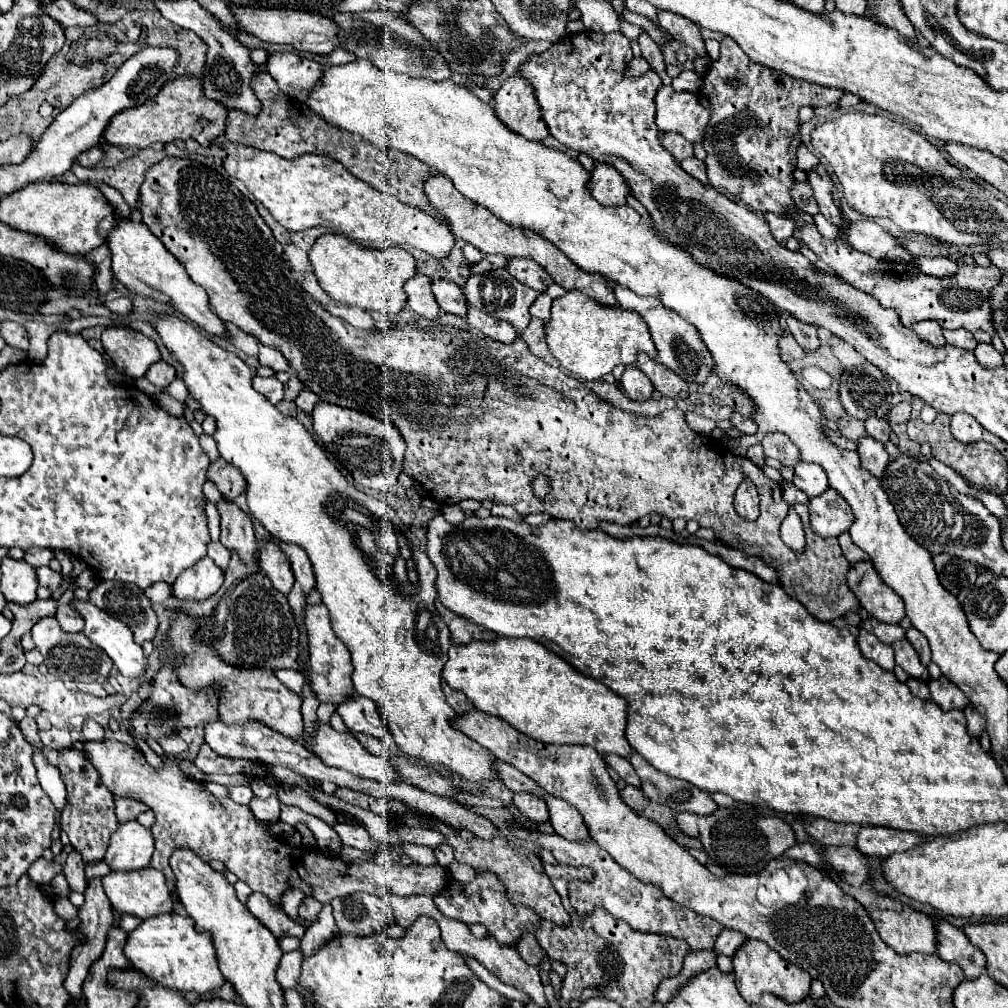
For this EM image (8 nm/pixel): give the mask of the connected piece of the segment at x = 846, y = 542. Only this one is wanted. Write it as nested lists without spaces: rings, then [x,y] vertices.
[[[849,533],[839,535],[839,545],[841,545],[843,555],[847,557],[847,561],[849,561],[851,565],[855,565],[857,561],[869,561],[869,559],[867,559],[867,553],[863,553],[863,551],[861,551],[853,541],[851,541]]]

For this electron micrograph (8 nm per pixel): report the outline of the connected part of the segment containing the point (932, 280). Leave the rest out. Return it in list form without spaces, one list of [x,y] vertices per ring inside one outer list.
[[[805,223],[801,229],[795,229],[793,237],[807,245],[821,261],[825,261],[837,277],[853,285],[855,289],[875,297],[883,307],[891,307],[899,313],[899,319],[905,327],[923,321],[933,319],[943,329],[967,329],[977,331],[983,329],[987,333],[993,333],[991,325],[991,309],[987,305],[987,293],[999,283],[1001,271],[995,269],[995,265],[981,267],[977,263],[961,263],[957,273],[951,277],[927,277],[915,269],[913,263],[897,263],[897,261],[879,261],[873,257],[867,257],[855,249],[847,249],[845,245],[835,245],[833,241],[827,241],[819,235],[813,223]]]

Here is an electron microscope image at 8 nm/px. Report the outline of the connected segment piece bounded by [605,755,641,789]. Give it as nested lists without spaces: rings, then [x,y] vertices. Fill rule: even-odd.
[[[605,755],[605,761],[607,761],[607,765],[611,765],[611,767],[619,773],[619,777],[625,779],[629,785],[633,785],[633,787],[637,787],[637,789],[641,787],[641,781],[639,781],[639,777],[637,777],[633,765],[631,765],[625,757],[619,757],[619,755]]]

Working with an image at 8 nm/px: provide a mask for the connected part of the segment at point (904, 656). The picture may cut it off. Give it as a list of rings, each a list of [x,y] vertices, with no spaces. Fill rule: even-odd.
[[[907,639],[903,641],[897,641],[893,645],[895,649],[895,663],[913,679],[919,679],[919,681],[929,681],[929,673],[927,673],[927,667],[921,665],[919,661],[919,655],[917,651],[911,647],[911,643]]]

